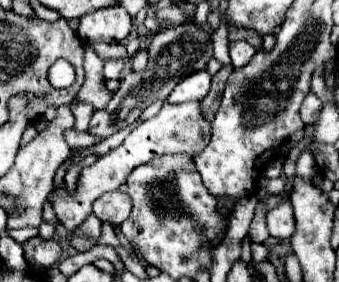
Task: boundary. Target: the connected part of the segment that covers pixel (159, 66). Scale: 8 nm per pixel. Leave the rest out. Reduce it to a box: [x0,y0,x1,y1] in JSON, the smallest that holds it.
[87,22,213,140]

